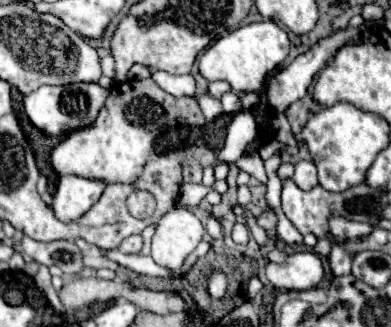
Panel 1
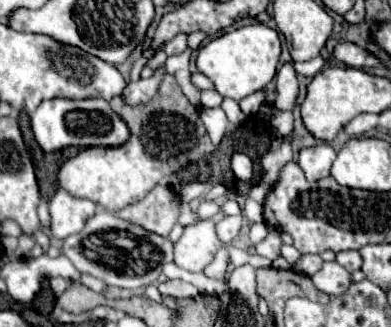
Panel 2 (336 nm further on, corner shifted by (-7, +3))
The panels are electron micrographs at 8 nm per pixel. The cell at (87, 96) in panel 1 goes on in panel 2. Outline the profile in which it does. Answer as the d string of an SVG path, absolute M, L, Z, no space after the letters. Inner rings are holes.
M49 99L31 115L31 129L45 153L65 147L119 147L129 139L125 121L109 107L105 99Z

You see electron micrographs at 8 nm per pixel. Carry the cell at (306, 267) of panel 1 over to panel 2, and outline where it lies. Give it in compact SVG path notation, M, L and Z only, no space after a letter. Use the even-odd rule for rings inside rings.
M337 261L323 263L323 267L311 279L315 287L327 295L343 295L351 285L351 273Z

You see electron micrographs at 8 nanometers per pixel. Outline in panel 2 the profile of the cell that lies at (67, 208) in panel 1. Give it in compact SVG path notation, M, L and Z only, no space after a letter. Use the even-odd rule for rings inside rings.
M59 187L55 197L51 197L49 201L51 235L55 239L65 239L69 235L81 233L87 219L93 217L95 211L97 211L97 205L93 201L77 199Z

